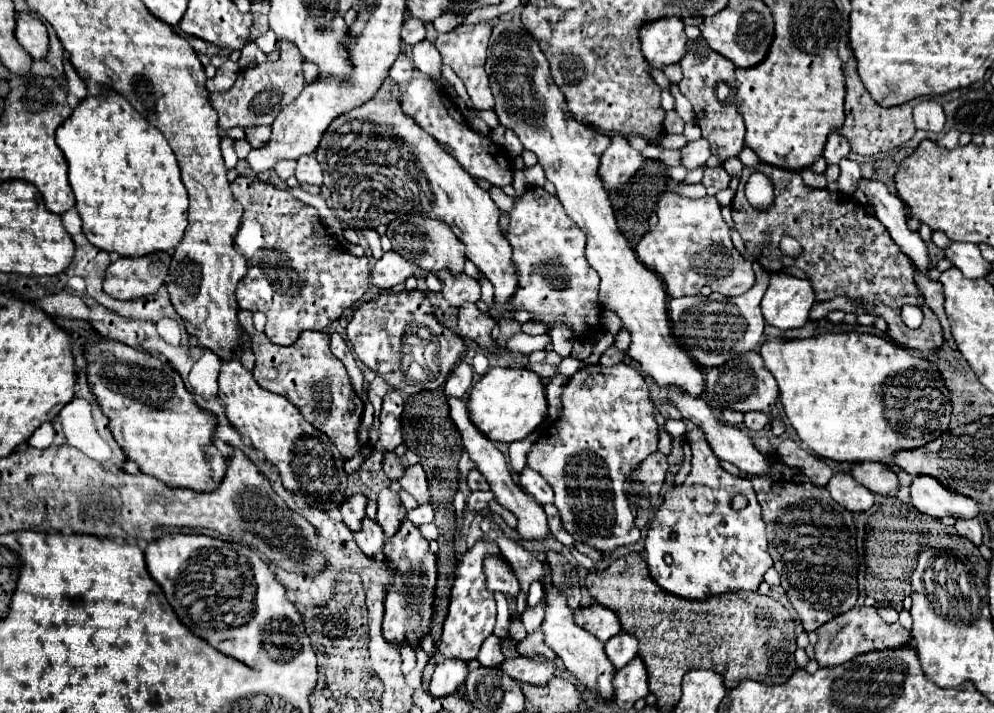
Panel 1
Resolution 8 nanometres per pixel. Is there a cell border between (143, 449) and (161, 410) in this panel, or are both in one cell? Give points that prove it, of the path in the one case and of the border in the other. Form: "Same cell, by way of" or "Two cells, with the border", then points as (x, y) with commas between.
Same cell, by way of (159, 434)

